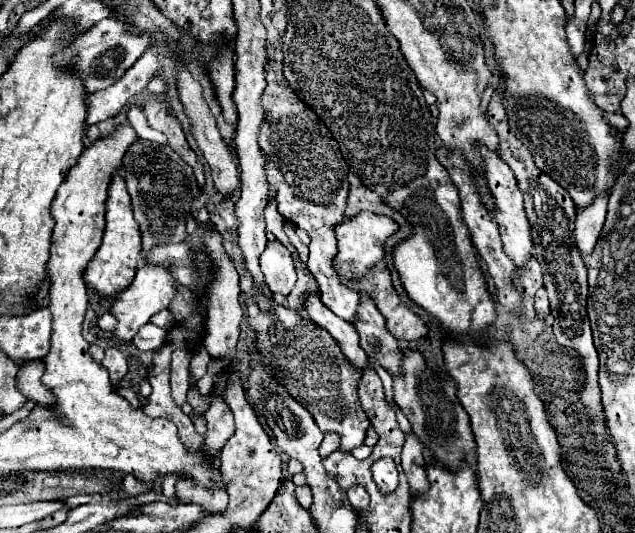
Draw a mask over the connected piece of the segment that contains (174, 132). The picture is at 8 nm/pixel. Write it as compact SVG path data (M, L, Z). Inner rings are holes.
M156 94L148 96L148 100L146 100L146 104L144 104L144 114L146 114L146 118L148 118L150 128L156 128L156 130L164 132L166 138L168 138L170 148L176 148L176 154L178 154L188 166L194 168L194 178L196 178L198 186L204 188L204 182L206 182L206 180L204 180L204 168L202 168L202 164L198 162L196 154L190 150L190 146L188 146L188 142L186 142L186 138L184 138L184 132L182 132L182 128L180 128L180 122L166 110L166 102L164 102L160 96L156 96Z

